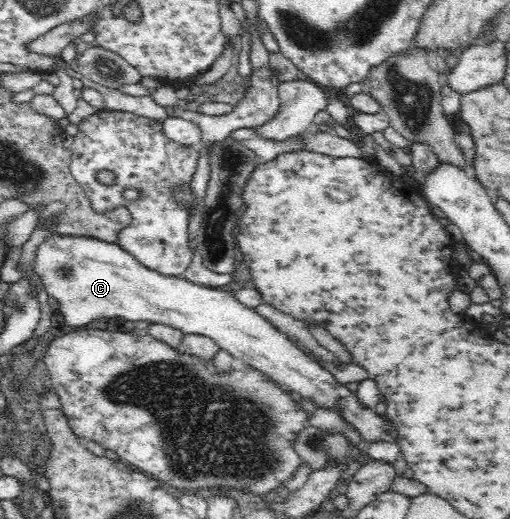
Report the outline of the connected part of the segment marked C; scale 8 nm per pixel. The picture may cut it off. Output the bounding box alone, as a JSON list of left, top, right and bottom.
[34,234,398,442]

